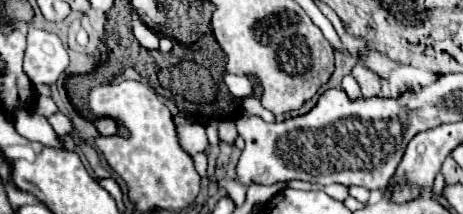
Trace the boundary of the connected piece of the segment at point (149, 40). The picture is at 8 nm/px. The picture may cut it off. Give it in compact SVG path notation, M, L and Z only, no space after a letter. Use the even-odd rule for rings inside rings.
M134 18L132 28L134 28L136 40L138 40L146 50L158 50L158 48L160 48L160 44L158 44L158 34L152 32L140 18Z

